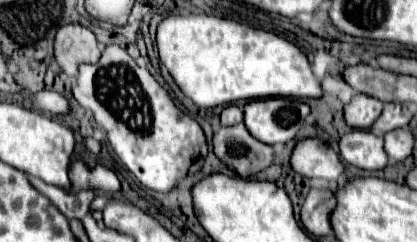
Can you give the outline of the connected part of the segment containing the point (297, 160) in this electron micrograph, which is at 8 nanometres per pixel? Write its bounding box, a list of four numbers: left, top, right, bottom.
[291,138,343,184]

